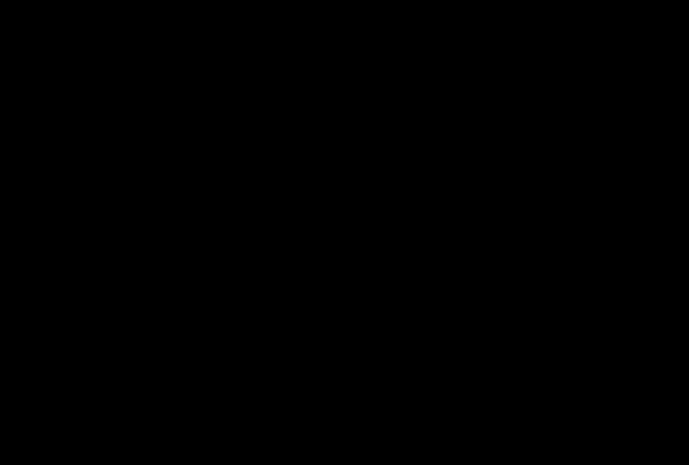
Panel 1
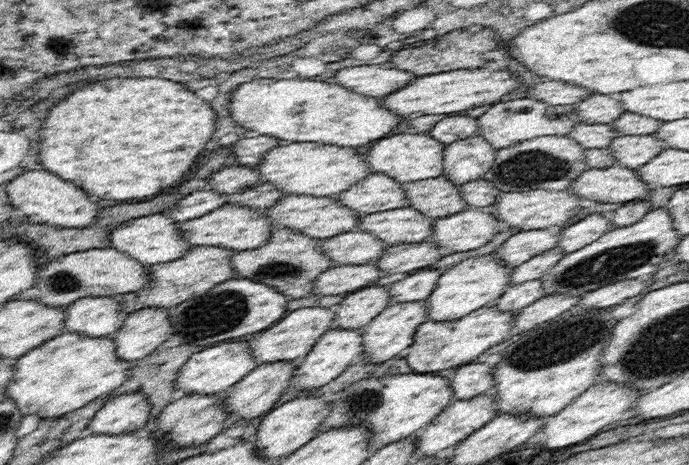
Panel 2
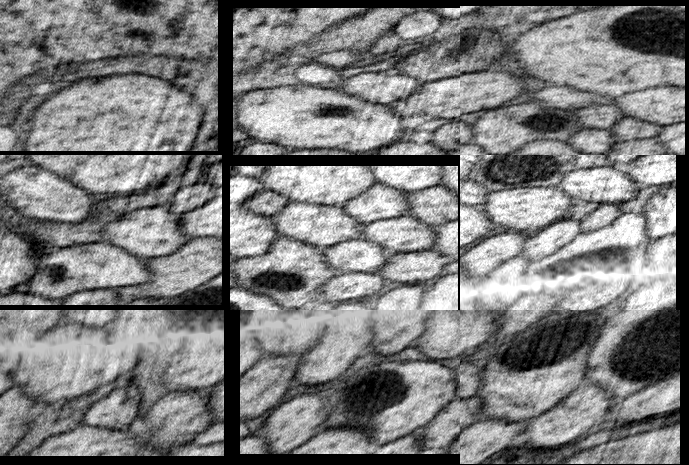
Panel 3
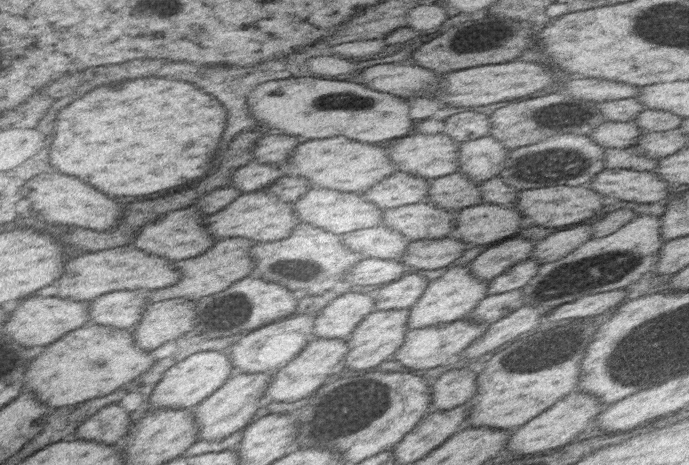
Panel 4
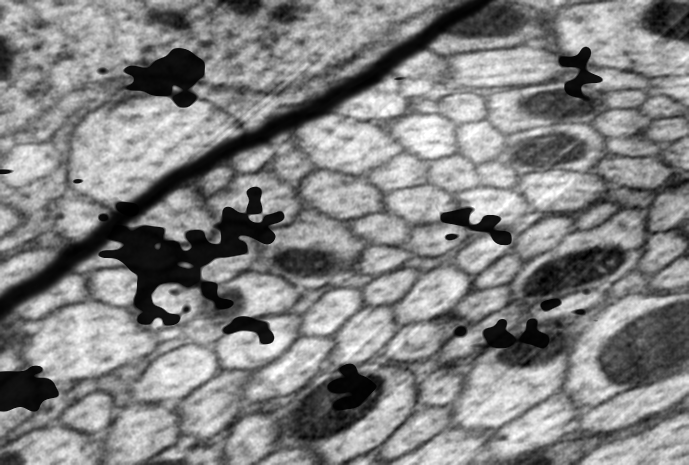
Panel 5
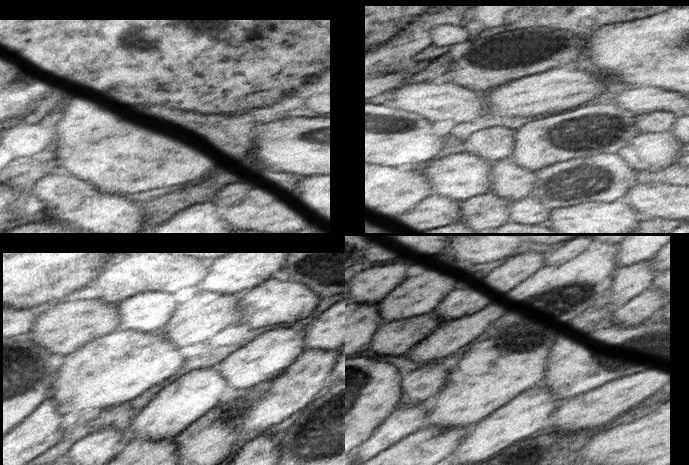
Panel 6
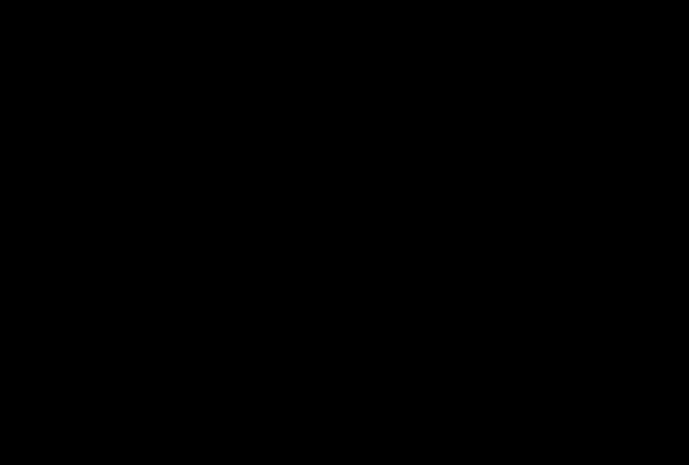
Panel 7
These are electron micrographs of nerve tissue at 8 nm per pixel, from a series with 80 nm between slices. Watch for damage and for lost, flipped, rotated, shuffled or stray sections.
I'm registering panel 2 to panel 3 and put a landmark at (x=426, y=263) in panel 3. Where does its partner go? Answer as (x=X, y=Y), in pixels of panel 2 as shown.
(x=435, y=252)

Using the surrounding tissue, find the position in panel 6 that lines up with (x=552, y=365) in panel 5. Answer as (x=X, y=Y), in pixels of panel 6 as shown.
(x=544, y=353)

